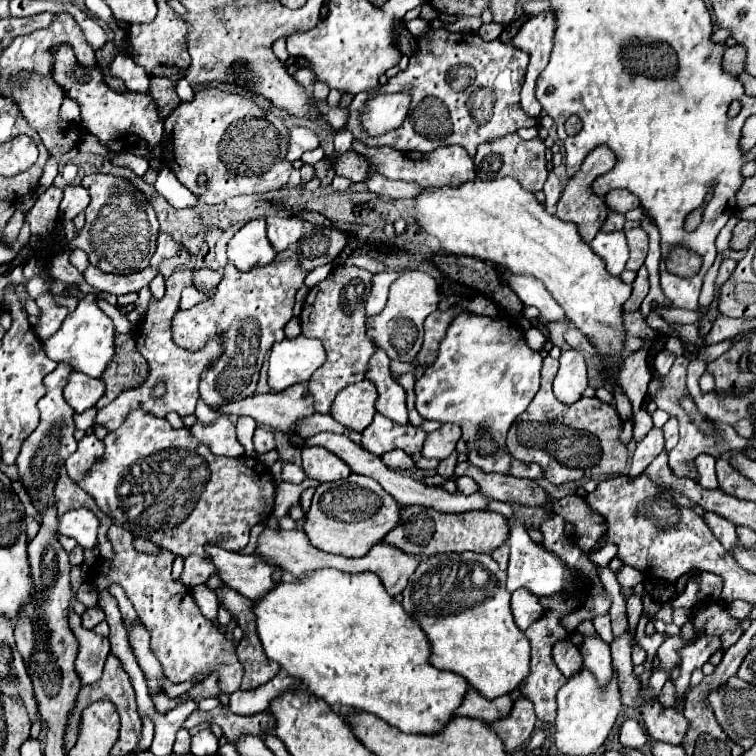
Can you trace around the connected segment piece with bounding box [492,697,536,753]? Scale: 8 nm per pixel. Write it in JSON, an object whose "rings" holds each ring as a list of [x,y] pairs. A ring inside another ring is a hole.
{"rings":[[[520,697],[518,701],[514,701],[512,715],[508,719],[494,721],[492,729],[504,739],[506,751],[512,753],[526,739],[530,739],[534,731],[534,723],[536,723],[536,713],[534,713],[532,701],[526,697]]]}

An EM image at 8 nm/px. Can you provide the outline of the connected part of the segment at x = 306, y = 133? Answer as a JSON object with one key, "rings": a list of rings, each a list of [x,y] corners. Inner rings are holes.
{"rings":[[[292,127],[290,129],[290,145],[288,145],[288,161],[296,161],[302,157],[302,153],[312,151],[320,145],[320,137],[306,127]]]}

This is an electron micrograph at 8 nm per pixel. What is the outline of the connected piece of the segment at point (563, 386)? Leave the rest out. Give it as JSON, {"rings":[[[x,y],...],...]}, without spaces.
{"rings":[[[576,349],[562,351],[560,369],[554,379],[554,395],[562,403],[572,405],[578,399],[582,399],[586,387],[588,387],[588,369],[584,357]]]}

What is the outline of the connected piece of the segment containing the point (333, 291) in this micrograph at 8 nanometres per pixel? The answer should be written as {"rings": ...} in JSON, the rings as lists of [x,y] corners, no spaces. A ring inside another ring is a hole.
{"rings":[[[354,265],[336,267],[322,283],[310,289],[304,309],[300,313],[302,335],[316,337],[326,349],[326,363],[312,375],[310,391],[314,395],[314,407],[318,413],[330,413],[334,397],[348,385],[364,379],[368,361],[376,351],[374,341],[368,337],[364,301],[372,287],[372,273]]]}

